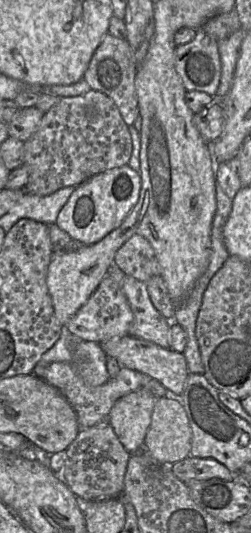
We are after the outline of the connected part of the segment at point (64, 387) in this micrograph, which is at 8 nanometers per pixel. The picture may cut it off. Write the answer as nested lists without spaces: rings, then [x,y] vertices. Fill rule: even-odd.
[[[53,362],[47,366],[36,364],[32,374],[57,388],[63,394],[76,413],[79,430],[108,422],[110,410],[115,402],[133,391],[145,389],[156,398],[166,396],[167,392],[166,388],[157,379],[127,367],[122,367],[115,378],[110,378],[106,383],[99,386],[87,385],[67,362]]]

